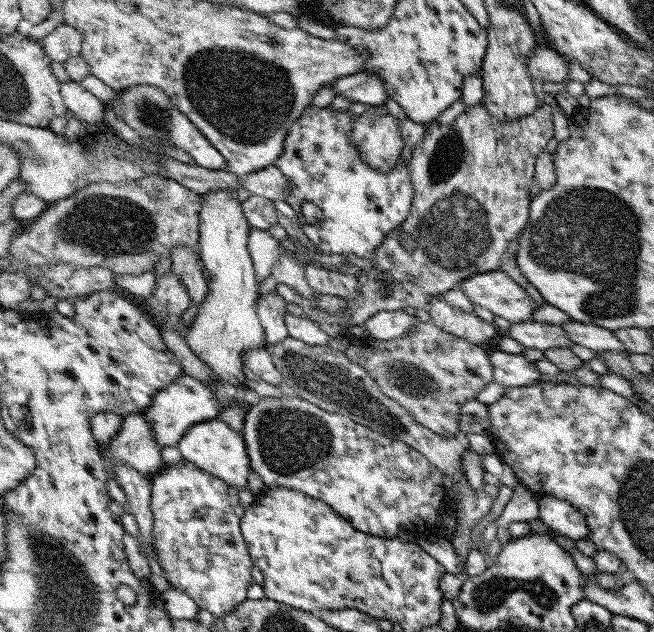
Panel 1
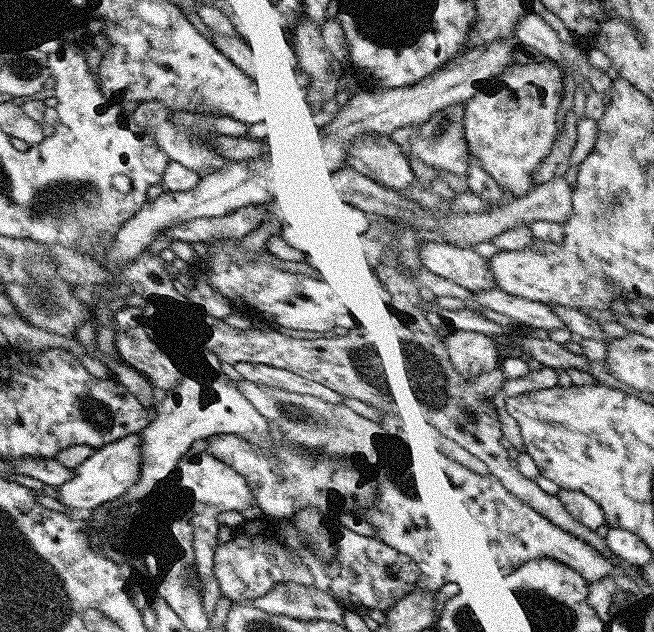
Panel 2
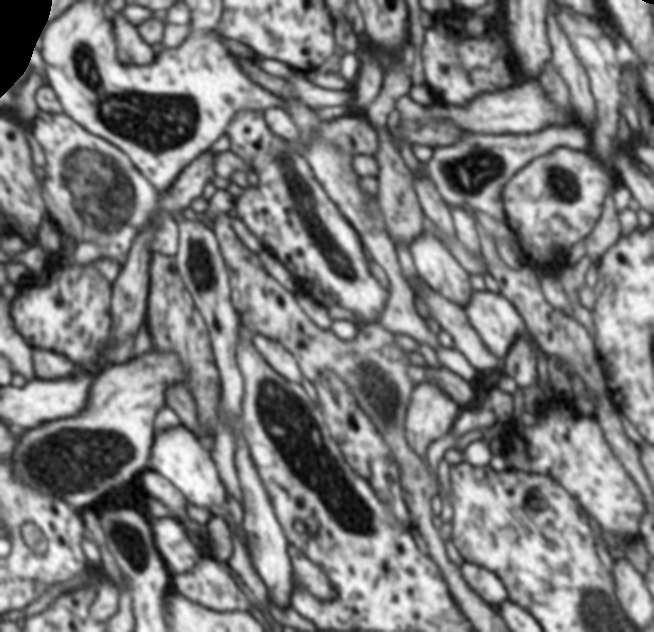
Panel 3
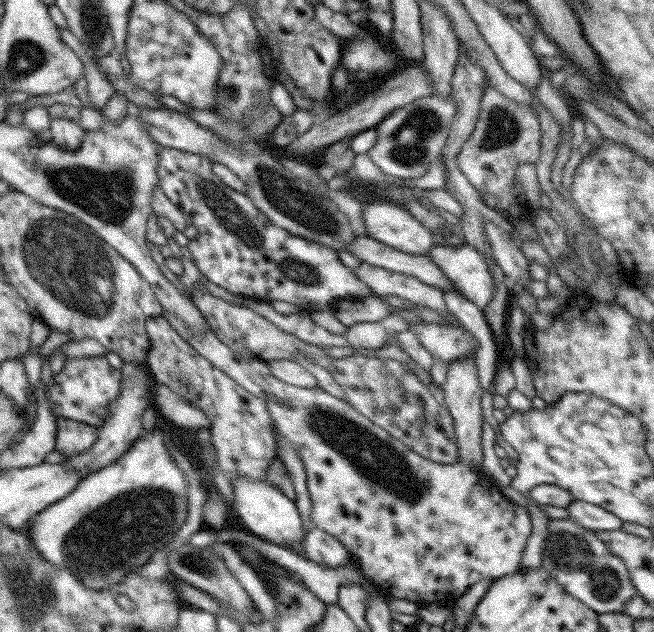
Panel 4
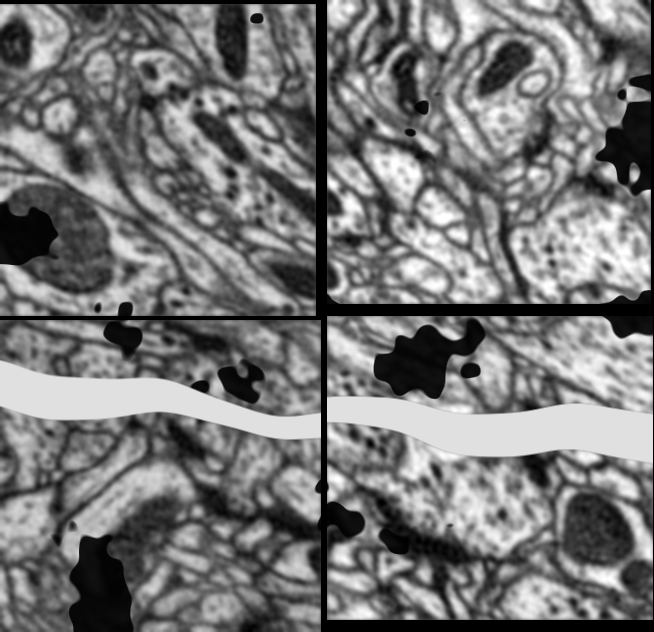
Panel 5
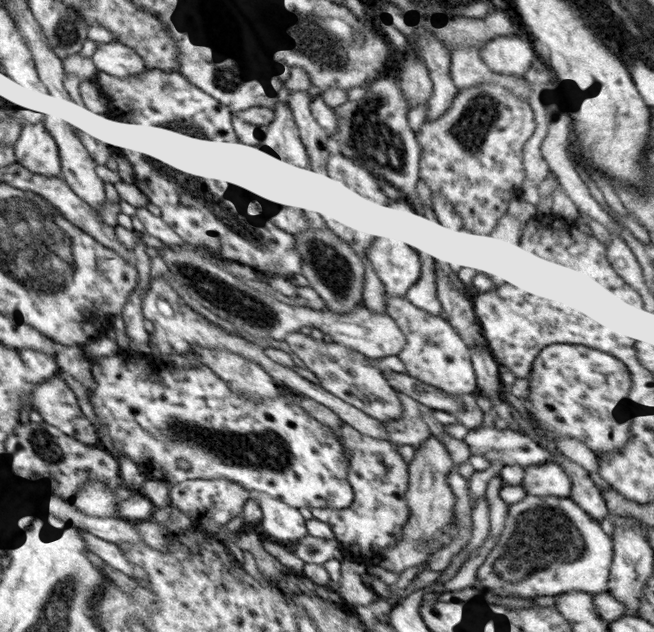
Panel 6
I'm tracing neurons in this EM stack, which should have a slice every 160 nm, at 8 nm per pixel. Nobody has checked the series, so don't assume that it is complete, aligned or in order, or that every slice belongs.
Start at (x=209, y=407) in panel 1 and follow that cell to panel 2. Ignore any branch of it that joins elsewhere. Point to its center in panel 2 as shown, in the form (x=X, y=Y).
(x=108, y=473)

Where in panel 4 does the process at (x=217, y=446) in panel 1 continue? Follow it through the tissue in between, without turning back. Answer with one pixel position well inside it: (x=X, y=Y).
(x=270, y=516)

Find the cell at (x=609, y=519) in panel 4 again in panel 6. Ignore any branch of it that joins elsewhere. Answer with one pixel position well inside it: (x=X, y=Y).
(x=547, y=478)

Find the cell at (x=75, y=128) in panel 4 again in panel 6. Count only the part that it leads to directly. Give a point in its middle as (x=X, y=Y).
(x=36, y=151)

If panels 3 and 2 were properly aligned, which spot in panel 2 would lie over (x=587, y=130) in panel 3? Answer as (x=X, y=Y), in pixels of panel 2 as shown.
(x=530, y=42)

